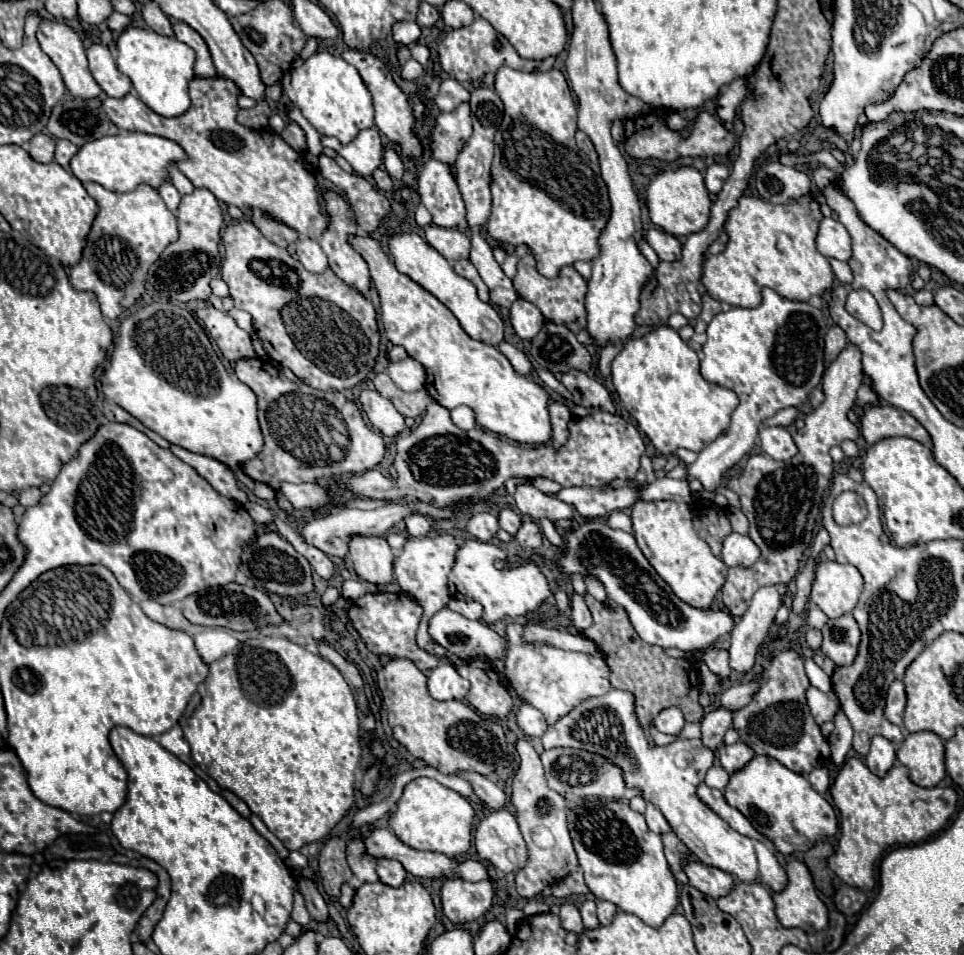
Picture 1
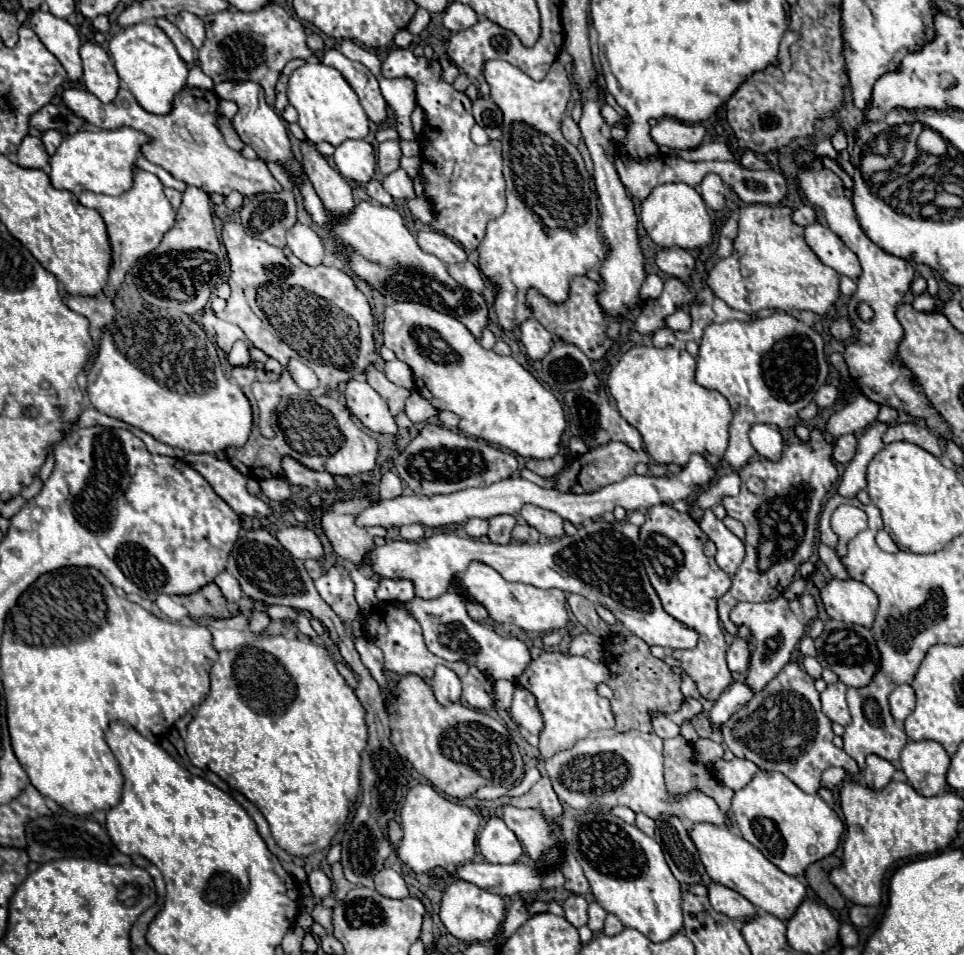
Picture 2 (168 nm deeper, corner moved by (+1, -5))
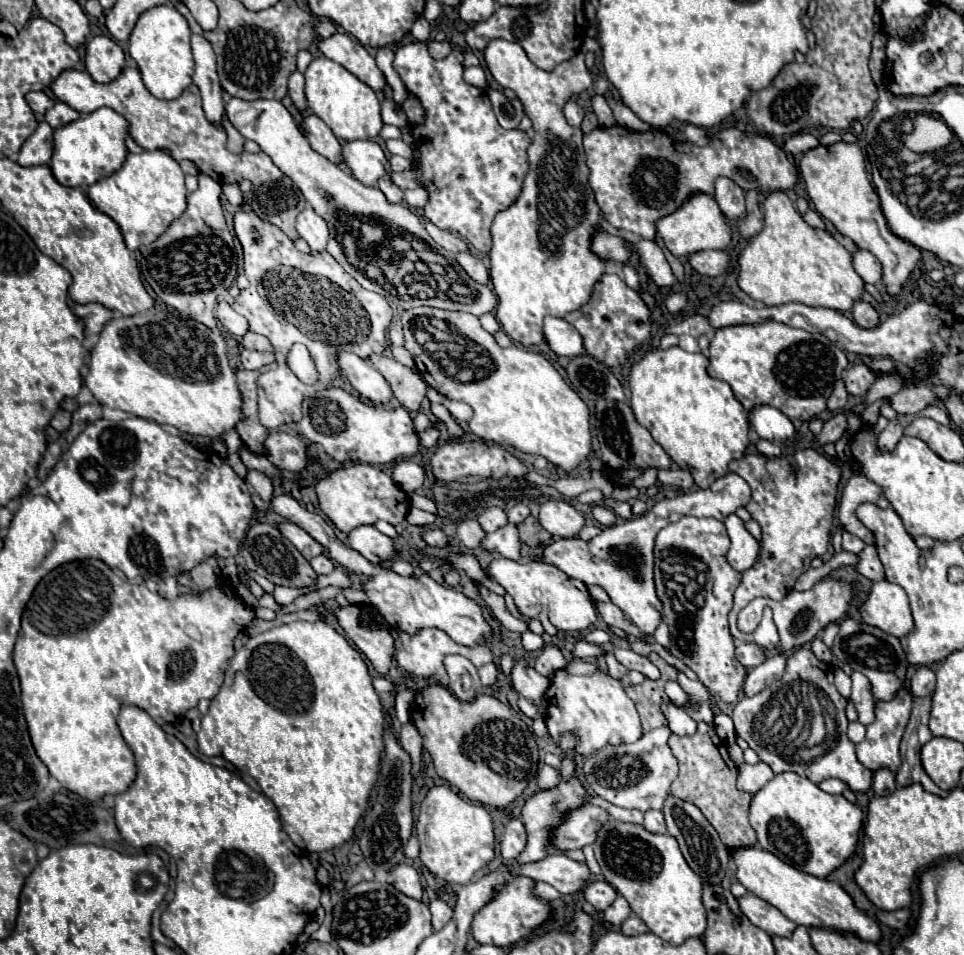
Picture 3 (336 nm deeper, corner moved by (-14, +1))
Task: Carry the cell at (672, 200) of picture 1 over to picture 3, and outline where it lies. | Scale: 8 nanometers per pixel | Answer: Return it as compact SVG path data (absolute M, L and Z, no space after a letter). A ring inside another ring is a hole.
M695 193L695 197L689 197L689 201L681 205L675 213L661 217L657 221L657 231L663 237L665 247L675 257L691 255L703 249L727 249L727 245L731 243L731 229L725 223L725 217L717 201L713 199L713 195L707 195L707 193Z

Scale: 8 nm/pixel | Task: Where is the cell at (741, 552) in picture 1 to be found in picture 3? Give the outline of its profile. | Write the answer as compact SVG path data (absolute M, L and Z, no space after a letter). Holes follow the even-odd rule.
M735 513L725 519L725 527L727 527L727 533L731 537L727 561L733 569L743 573L755 563L757 553L759 553L759 543L755 541L755 537L751 537L751 533L747 533L743 521Z

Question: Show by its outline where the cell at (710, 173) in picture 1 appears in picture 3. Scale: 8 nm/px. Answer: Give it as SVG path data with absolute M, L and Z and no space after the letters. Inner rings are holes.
M717 177L715 181L715 201L729 219L741 219L745 215L745 191L735 185L729 177Z

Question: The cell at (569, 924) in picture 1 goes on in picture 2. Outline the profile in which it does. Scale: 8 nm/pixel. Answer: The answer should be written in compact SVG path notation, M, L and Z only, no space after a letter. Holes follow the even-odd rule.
M570 895L564 901L564 915L574 927L582 927L588 921L588 901L582 895Z

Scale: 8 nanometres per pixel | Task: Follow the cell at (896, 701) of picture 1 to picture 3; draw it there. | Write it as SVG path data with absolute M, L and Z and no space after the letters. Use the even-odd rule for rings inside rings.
M917 667L915 675L909 681L913 697L927 697L935 689L935 673L927 667Z

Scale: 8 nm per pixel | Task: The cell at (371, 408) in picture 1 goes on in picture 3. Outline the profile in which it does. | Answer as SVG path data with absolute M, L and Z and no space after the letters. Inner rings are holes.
M341 353L339 365L347 373L353 389L357 389L361 397L369 399L375 405L383 405L393 399L391 385L387 385L387 379L367 361L359 359L353 353Z

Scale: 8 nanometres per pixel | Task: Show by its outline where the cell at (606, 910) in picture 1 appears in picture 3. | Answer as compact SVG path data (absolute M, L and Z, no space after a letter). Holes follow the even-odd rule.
M629 915L627 921L623 921L621 925L621 933L625 935L639 935L639 933L647 933L647 925L637 917L637 915Z

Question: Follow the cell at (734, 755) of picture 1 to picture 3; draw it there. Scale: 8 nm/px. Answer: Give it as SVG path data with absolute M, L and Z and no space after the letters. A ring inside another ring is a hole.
M763 761L755 763L755 765L749 765L749 763L743 763L739 765L739 779L737 779L737 787L741 791L747 791L747 793L757 793L775 773L771 771L771 767Z

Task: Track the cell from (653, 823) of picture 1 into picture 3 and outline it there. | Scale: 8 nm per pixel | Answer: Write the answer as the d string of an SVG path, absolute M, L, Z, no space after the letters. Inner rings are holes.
M647 811L643 827L651 833L665 833L665 819L661 811Z

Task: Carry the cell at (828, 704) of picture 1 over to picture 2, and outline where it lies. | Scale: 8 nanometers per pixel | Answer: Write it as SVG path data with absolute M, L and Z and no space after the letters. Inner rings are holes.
M838 681L838 685L828 685L824 693L820 693L822 699L822 711L828 715L830 721L836 721L840 725L850 725L852 717L846 705L846 685L842 681Z

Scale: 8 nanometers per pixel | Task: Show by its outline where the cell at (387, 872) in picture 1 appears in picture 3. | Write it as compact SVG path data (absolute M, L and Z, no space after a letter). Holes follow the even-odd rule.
M405 863L395 865L387 875L387 883L391 883L397 891L401 891L413 899L421 899L421 895L423 895L419 873L411 865L405 865Z

